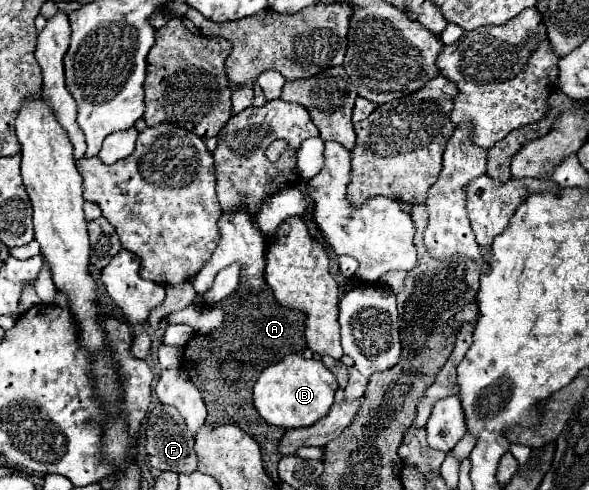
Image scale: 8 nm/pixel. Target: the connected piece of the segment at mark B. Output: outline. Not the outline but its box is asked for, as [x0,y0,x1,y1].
[254,355,338,429]

